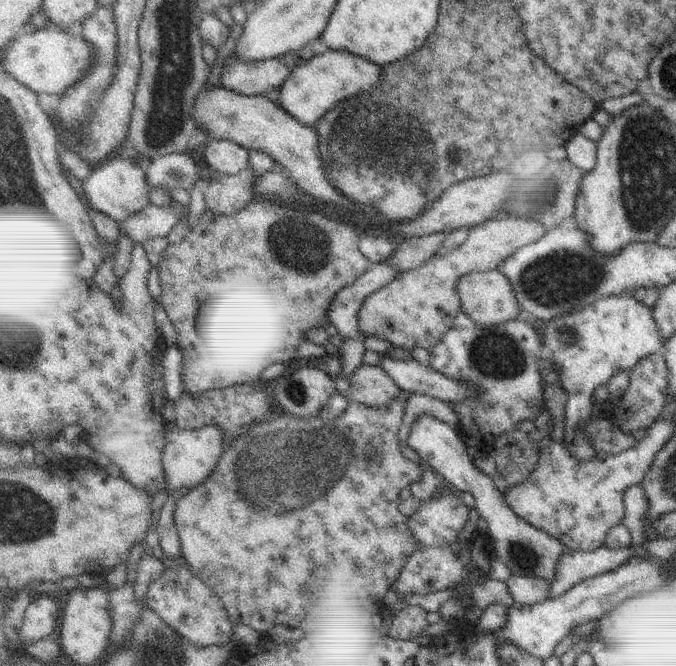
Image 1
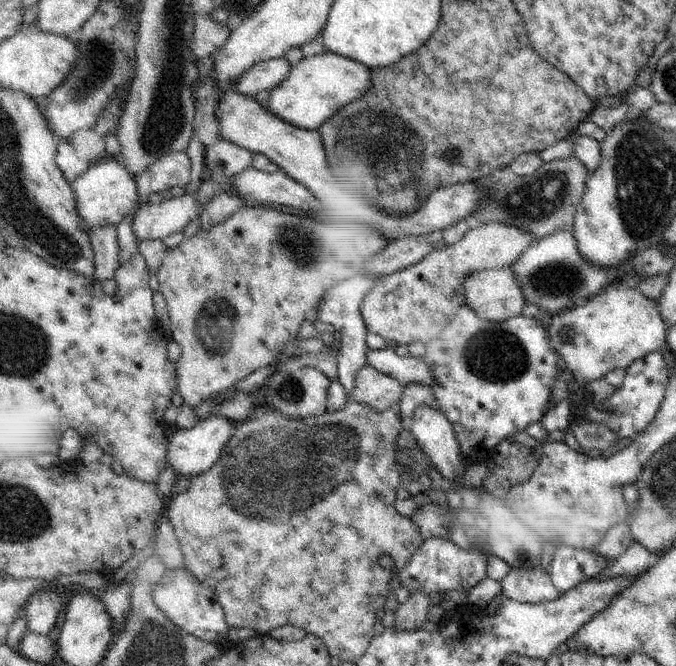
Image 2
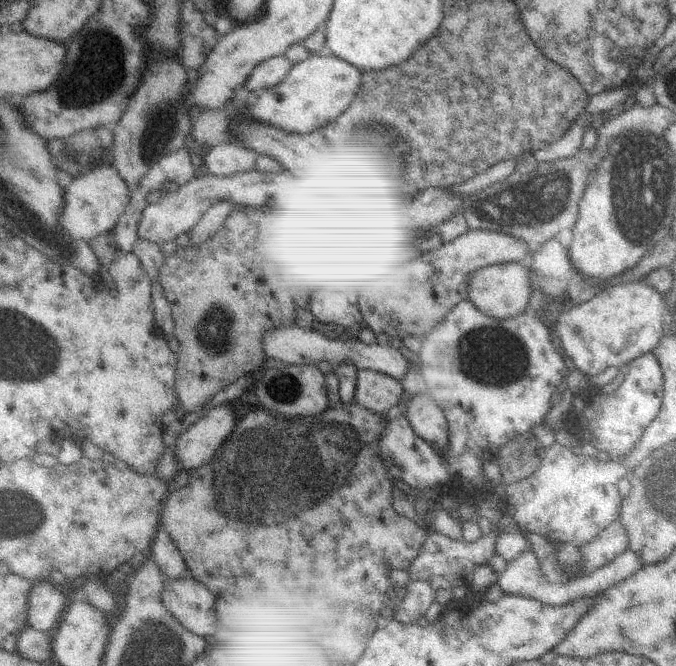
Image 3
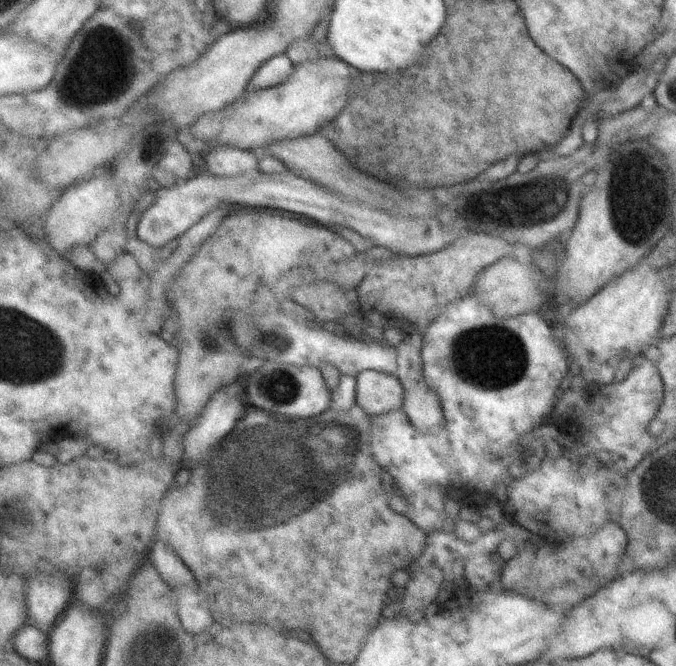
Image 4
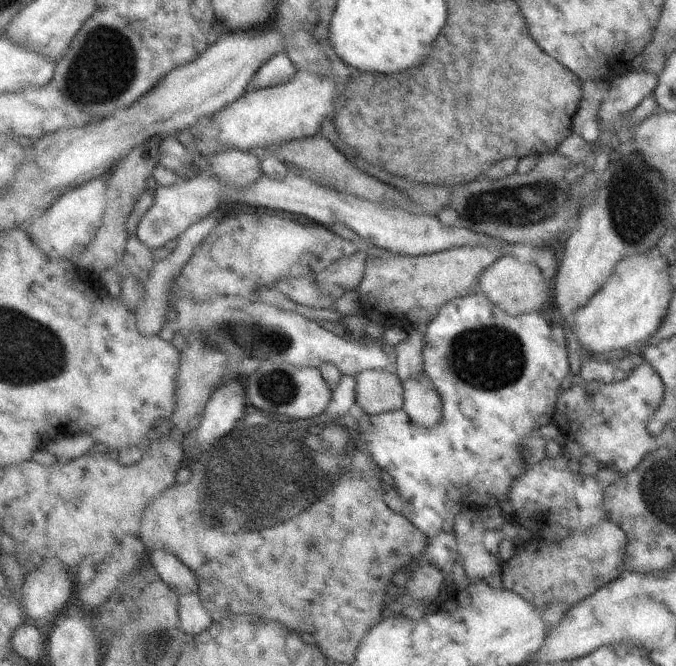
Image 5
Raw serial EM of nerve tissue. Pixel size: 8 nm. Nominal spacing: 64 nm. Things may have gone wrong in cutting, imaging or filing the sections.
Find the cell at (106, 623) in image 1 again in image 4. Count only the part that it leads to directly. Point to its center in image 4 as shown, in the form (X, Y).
(76, 645)

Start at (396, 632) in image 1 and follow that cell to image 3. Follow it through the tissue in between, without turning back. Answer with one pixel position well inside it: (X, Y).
(420, 596)

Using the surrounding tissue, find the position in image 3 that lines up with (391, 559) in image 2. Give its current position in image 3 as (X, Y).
(391, 559)

